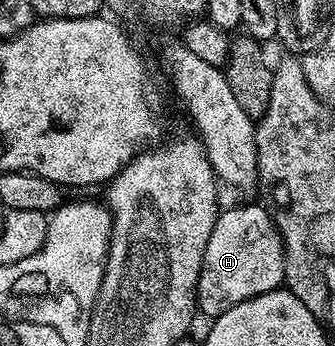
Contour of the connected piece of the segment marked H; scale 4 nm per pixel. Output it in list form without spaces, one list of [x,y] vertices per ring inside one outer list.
[[[247,203],[244,207],[231,207],[220,210],[217,221],[213,225],[213,233],[209,233],[209,245],[205,245],[205,257],[201,261],[201,273],[195,290],[195,302],[198,314],[208,315],[214,321],[221,313],[233,309],[233,305],[241,305],[241,301],[249,301],[249,297],[257,297],[266,291],[277,291],[284,286],[283,270],[283,237],[274,218],[263,207],[255,203]]]

